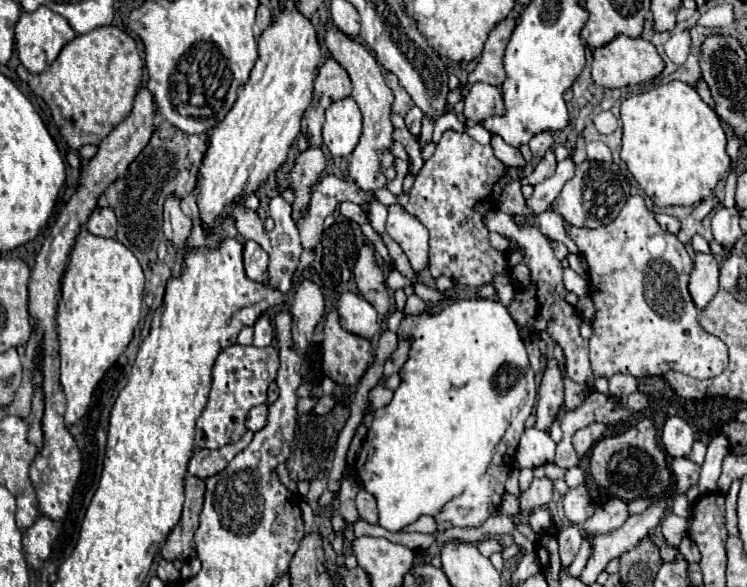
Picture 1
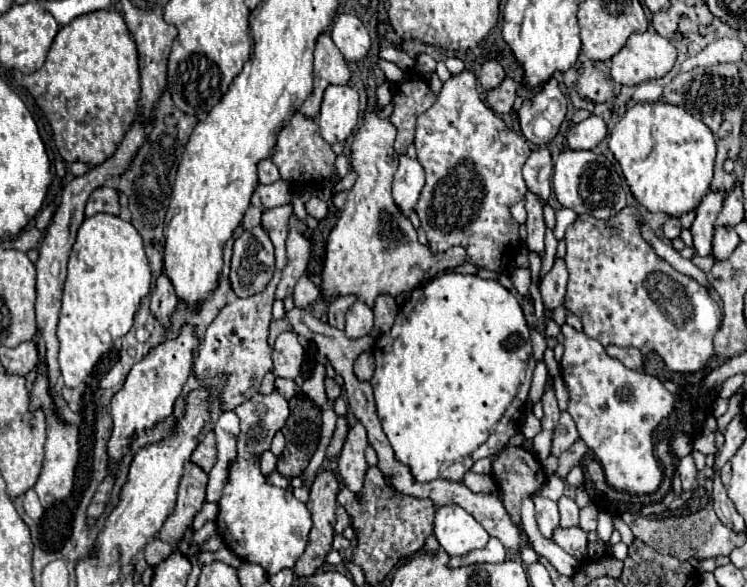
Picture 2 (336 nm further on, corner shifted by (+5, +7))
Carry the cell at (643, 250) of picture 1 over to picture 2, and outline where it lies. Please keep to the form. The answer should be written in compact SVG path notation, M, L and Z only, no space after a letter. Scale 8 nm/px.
M627 205L607 221L591 215L579 215L575 223L567 227L565 265L569 271L569 283L565 307L581 319L583 333L591 339L597 339L603 347L637 347L643 355L657 353L669 371L695 373L703 369L713 355L713 335L719 329L723 311L703 285L699 285L693 277L675 271L653 251L653 247L641 235L641 225L641 213Z

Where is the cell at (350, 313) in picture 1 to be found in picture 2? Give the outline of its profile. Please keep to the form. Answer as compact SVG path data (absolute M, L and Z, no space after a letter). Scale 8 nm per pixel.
M355 301L347 311L345 335L349 339L359 339L365 337L371 329L373 329L373 309L361 301Z

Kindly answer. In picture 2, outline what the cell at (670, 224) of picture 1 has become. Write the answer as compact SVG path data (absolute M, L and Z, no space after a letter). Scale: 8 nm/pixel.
M669 217L669 219L665 221L665 225L663 225L663 235L665 235L667 239L675 239L675 237L679 237L679 233L681 233L681 223L679 223L679 219L677 219L677 217Z

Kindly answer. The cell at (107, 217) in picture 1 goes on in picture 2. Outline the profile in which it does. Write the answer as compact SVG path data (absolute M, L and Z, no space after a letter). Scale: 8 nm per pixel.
M103 185L91 193L87 207L85 207L85 217L97 215L97 213L109 213L109 215L119 213L119 197L113 187Z

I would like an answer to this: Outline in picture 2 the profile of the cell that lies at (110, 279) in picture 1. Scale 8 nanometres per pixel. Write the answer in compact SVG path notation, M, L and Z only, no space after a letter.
M107 213L87 217L71 249L57 325L59 365L67 387L83 383L93 372L99 357L113 347L113 341L121 339L131 329L139 303L149 289L151 269L137 229L129 221Z

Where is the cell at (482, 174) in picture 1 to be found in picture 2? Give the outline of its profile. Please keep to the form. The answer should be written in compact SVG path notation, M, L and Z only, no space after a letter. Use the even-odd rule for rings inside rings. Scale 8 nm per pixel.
M463 71L461 75L451 77L443 85L431 109L417 117L415 149L417 161L423 165L427 175L427 183L421 191L421 199L415 211L421 219L423 231L427 233L431 253L445 253L449 247L461 245L467 249L467 263L473 263L479 269L505 271L517 251L515 245L519 245L519 225L513 221L509 209L511 205L521 201L527 191L521 167L527 161L531 149L523 135L509 129L503 119L493 113L483 101L475 101L475 75L471 71ZM457 167L459 179L445 179L449 175L455 175Z

